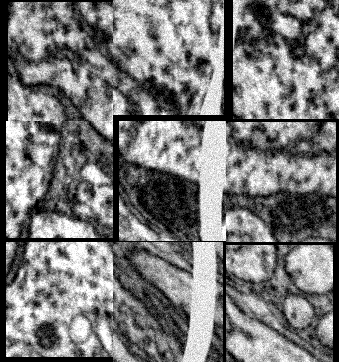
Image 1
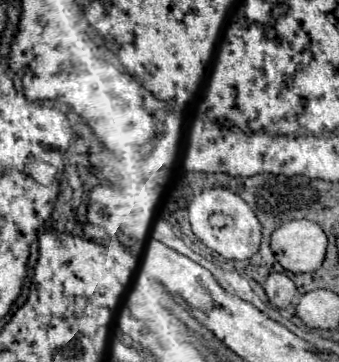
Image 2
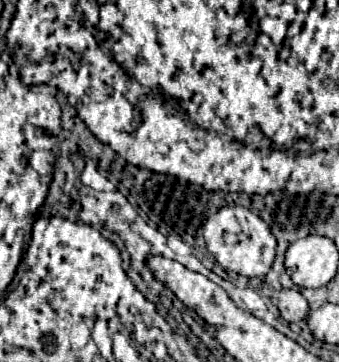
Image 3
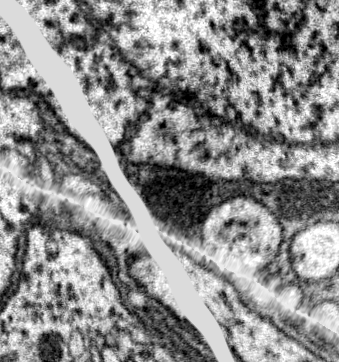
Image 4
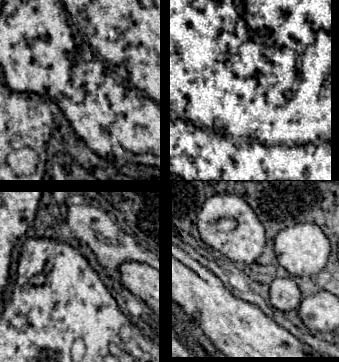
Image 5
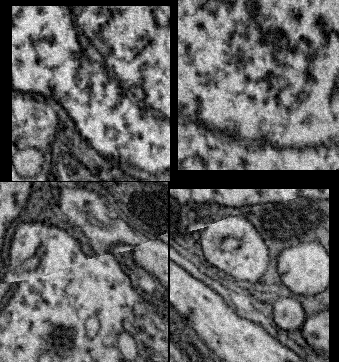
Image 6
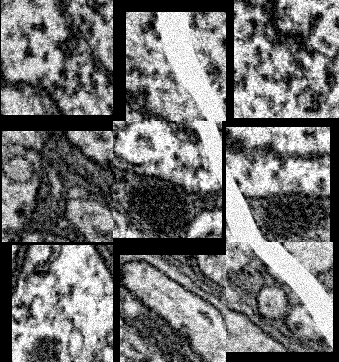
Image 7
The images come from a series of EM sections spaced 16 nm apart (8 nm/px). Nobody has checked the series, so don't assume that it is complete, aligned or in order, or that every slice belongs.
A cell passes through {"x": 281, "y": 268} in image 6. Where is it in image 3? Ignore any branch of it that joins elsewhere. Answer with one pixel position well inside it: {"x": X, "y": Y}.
{"x": 312, "y": 261}

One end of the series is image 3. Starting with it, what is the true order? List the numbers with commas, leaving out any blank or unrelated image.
3, 1, 2, 4, 7, 5, 6

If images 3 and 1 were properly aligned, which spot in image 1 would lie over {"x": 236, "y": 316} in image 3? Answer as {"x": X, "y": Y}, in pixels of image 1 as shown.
{"x": 243, "y": 322}

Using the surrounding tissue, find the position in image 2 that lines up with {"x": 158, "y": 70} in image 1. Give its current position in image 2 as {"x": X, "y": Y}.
{"x": 181, "y": 88}

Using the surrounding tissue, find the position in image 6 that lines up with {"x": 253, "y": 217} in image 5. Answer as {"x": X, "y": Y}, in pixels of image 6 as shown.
{"x": 257, "y": 236}

